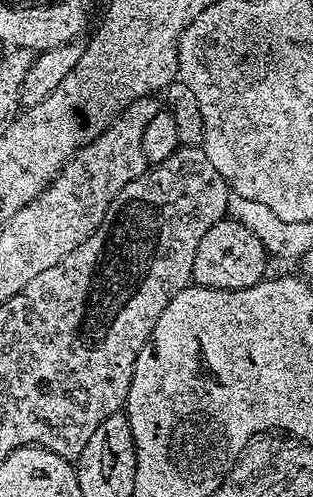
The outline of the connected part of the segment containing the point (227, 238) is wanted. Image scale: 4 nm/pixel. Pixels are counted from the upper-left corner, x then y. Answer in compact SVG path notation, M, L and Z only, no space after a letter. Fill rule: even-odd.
M225 220L214 224L194 252L192 282L211 290L244 290L256 286L265 277L264 265L270 261L264 246L241 222Z

